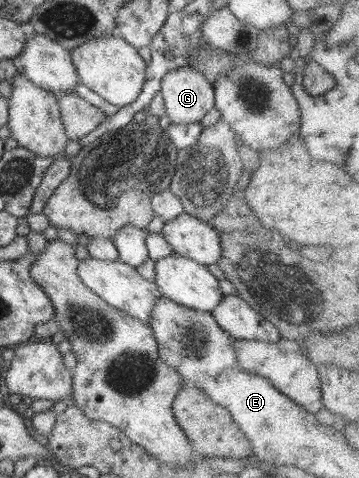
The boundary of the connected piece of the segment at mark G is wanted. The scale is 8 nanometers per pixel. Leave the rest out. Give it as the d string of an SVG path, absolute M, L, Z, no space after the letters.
M191 68L167 72L160 91L165 101L165 114L171 123L199 123L215 106L214 86Z

